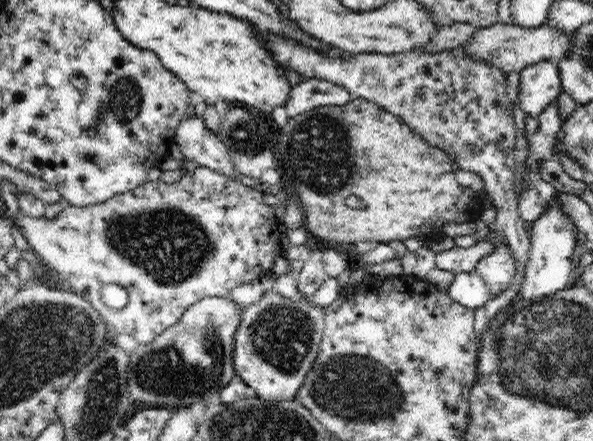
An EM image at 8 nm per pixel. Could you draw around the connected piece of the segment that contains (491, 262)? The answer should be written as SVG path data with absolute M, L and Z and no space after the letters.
M500 244L498 251L494 251L490 257L486 256L486 259L480 261L480 265L476 265L475 272L485 281L491 295L498 297L510 287L515 269L515 259Z

